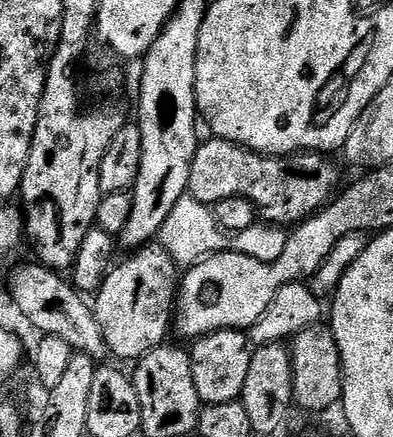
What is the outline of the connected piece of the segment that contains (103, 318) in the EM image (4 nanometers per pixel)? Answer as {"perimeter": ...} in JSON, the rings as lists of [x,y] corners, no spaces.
{"perimeter":[[[160,243],[138,248],[121,265],[110,267],[105,281],[95,293],[92,310],[110,353],[121,360],[136,362],[153,348],[166,343],[165,335],[175,320],[175,301],[179,291],[179,269]]]}

